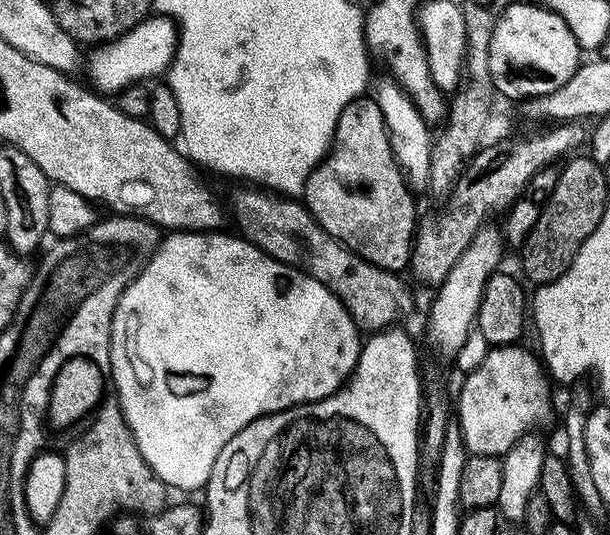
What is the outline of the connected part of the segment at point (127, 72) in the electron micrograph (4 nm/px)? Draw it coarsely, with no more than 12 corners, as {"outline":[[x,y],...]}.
{"outline":[[145,18],[87,55],[100,92],[163,75],[178,27]]}

